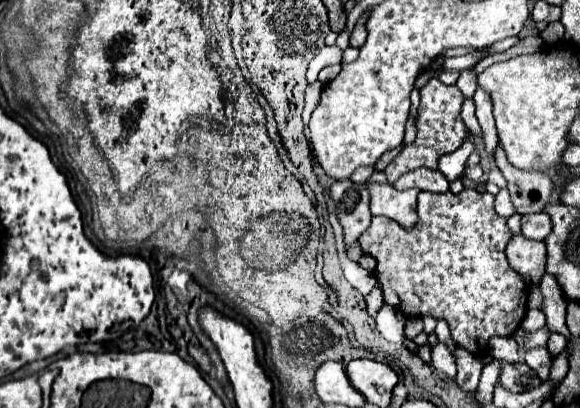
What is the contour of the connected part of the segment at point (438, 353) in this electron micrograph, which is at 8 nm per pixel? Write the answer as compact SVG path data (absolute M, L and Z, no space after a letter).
M438 343L438 345L432 349L432 365L434 365L434 369L446 373L446 377L448 377L450 381L454 381L454 377L456 377L456 361L454 361L454 357L450 355L450 351L446 349L446 345Z

